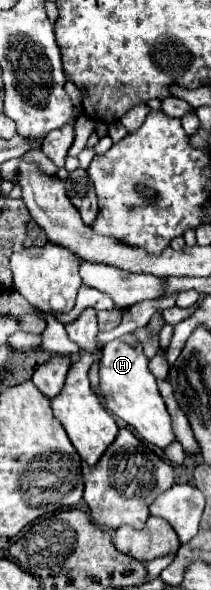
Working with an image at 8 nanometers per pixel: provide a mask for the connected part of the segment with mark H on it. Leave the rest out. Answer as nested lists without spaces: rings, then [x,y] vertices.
[[[126,334],[108,342],[100,358],[100,392],[106,400],[106,408],[132,426],[142,442],[166,448],[174,442],[174,432],[170,426],[170,414],[166,412],[164,400],[158,392],[154,374],[148,370],[148,358],[142,350],[140,340],[134,334]]]

